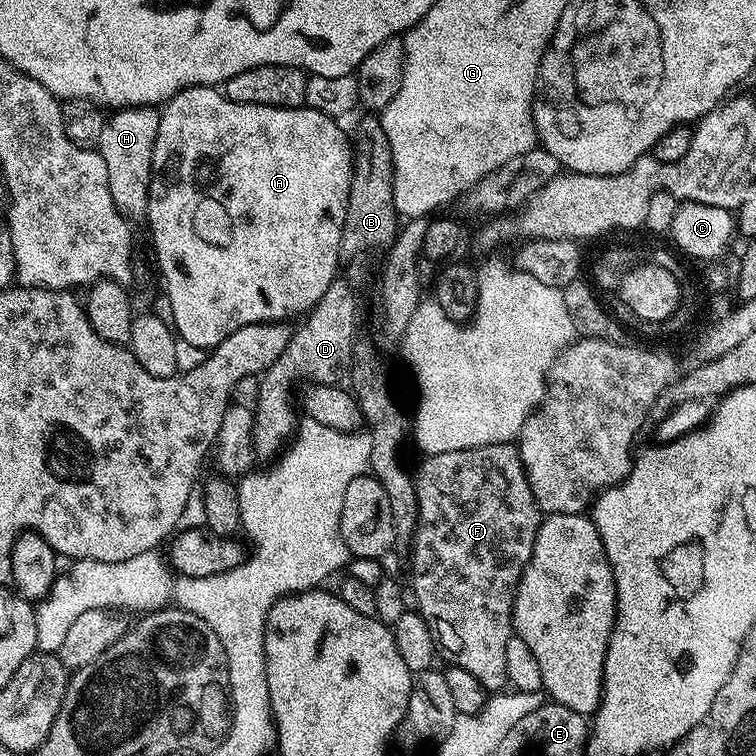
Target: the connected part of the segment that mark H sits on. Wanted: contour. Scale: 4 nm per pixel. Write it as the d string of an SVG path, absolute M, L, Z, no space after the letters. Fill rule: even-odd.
M159 107L150 108L122 108L113 111L102 126L102 138L98 151L102 162L106 162L106 182L110 182L110 198L114 198L114 206L121 215L129 221L143 221L148 215L148 191L152 181L152 159L154 158L154 142L158 138L160 125Z

